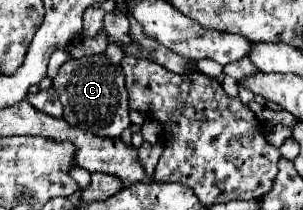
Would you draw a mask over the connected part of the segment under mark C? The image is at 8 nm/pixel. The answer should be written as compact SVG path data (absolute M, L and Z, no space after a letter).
M88 55L80 59L68 59L52 79L54 89L64 105L64 119L100 137L120 137L120 133L130 125L128 117L128 93L124 87L122 67L112 63L106 55Z

